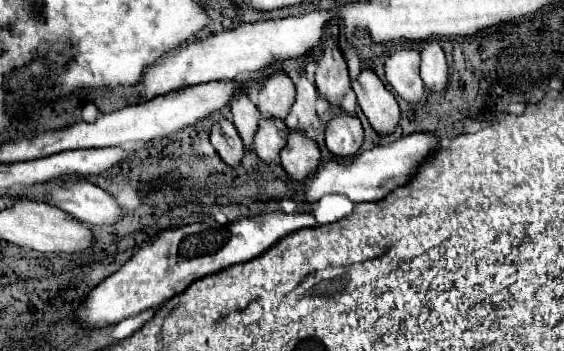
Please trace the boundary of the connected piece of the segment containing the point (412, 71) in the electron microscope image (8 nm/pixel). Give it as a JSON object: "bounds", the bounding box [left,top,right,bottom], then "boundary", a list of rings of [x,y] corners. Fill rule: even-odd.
{"bounds":[384,48,424,102],"boundary":[[[400,48],[386,58],[384,70],[392,90],[406,102],[418,102],[424,94],[424,82],[418,72],[420,52],[414,48]]]}

